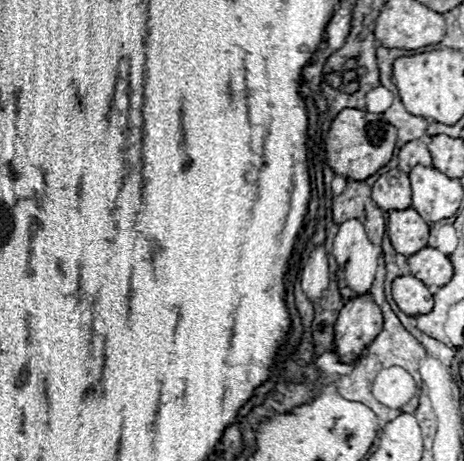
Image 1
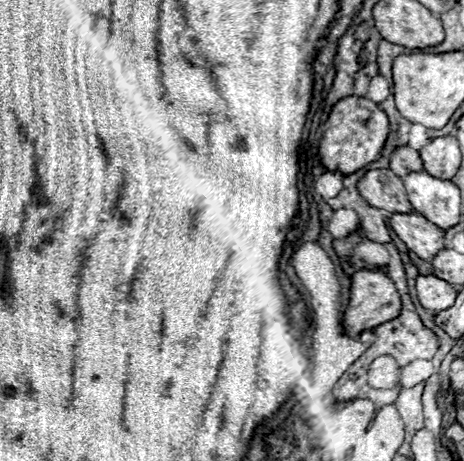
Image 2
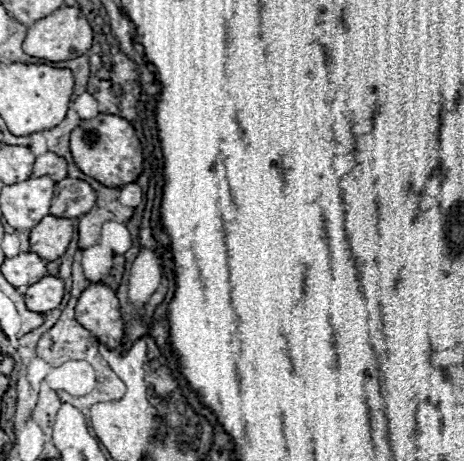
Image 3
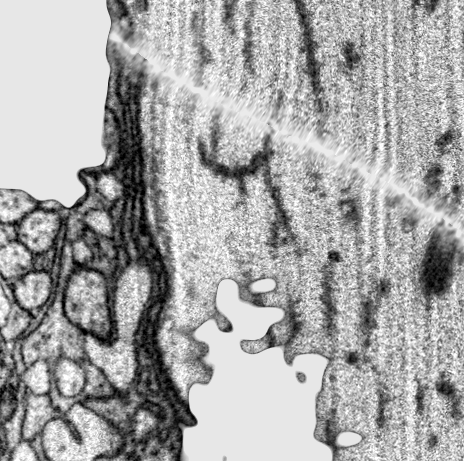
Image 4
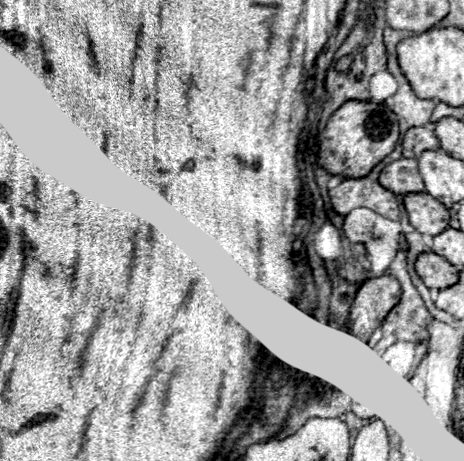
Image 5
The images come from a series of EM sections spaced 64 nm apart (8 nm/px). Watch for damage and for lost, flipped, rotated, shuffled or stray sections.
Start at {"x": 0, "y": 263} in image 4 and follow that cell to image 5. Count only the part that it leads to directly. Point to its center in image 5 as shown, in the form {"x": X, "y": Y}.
{"x": 459, "y": 248}

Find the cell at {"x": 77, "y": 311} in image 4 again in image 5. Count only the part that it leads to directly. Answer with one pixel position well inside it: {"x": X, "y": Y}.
{"x": 379, "y": 297}

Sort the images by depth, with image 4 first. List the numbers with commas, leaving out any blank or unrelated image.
4, 2, 3, 1, 5

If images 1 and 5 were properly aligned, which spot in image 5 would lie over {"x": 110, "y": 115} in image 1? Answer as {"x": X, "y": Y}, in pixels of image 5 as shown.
{"x": 127, "y": 108}

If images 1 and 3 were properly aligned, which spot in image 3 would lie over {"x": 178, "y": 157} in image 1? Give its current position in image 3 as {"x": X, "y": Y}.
{"x": 285, "y": 156}

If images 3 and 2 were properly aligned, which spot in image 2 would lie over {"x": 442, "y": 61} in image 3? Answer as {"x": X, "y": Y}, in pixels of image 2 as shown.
{"x": 24, "y": 71}

